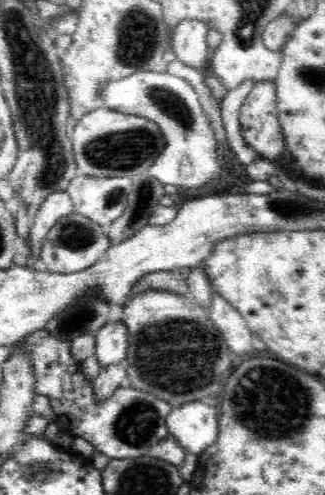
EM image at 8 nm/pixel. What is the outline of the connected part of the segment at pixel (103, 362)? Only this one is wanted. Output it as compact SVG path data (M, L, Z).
M122 321L109 322L103 325L96 336L94 354L99 362L100 369L111 367L126 359L128 350L128 333Z

